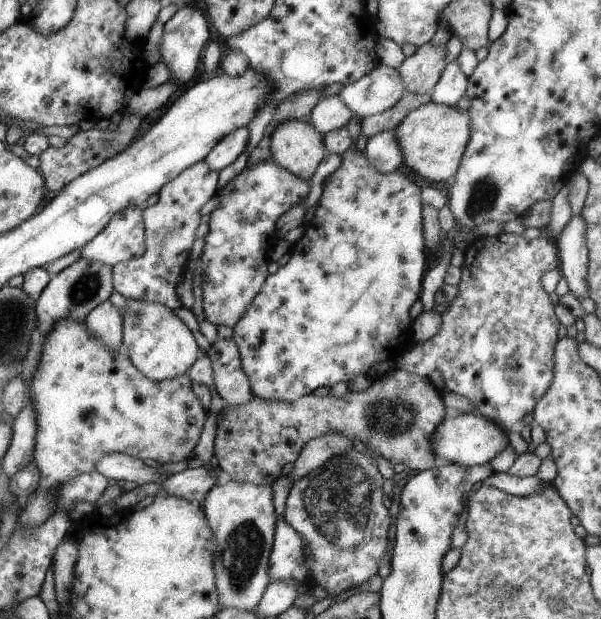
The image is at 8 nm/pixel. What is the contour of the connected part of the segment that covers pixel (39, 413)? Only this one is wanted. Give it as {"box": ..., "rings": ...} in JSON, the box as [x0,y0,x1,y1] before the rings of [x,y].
{"box":[16,317,207,529],"rings":[[[67,317],[55,321],[53,327],[51,327],[51,331],[49,331],[47,337],[45,337],[45,343],[43,343],[43,349],[41,349],[41,357],[39,357],[39,363],[37,363],[37,369],[35,369],[31,381],[29,381],[31,405],[33,405],[33,409],[35,409],[35,425],[37,425],[32,460],[35,461],[39,469],[39,476],[41,479],[39,479],[37,491],[27,500],[25,507],[18,511],[16,523],[19,523],[19,525],[25,527],[25,529],[35,529],[37,525],[41,525],[45,519],[48,519],[53,514],[53,509],[55,509],[55,489],[57,489],[63,481],[67,481],[69,477],[75,477],[75,475],[79,475],[79,473],[94,471],[93,465],[95,465],[97,459],[101,459],[101,455],[119,453],[139,459],[141,462],[145,461],[145,459],[152,459],[159,464],[177,463],[185,460],[187,455],[191,453],[191,450],[197,444],[207,415],[207,412],[199,405],[197,397],[193,395],[191,387],[192,383],[189,383],[189,379],[187,379],[185,373],[181,373],[181,375],[177,375],[177,377],[173,377],[173,379],[163,379],[163,381],[153,381],[141,375],[141,373],[139,373],[130,363],[127,355],[125,355],[122,349],[120,349],[120,351],[111,351],[111,349],[107,349],[101,341],[97,341],[95,337],[91,337],[91,333],[83,327],[82,321],[67,319]]]}

